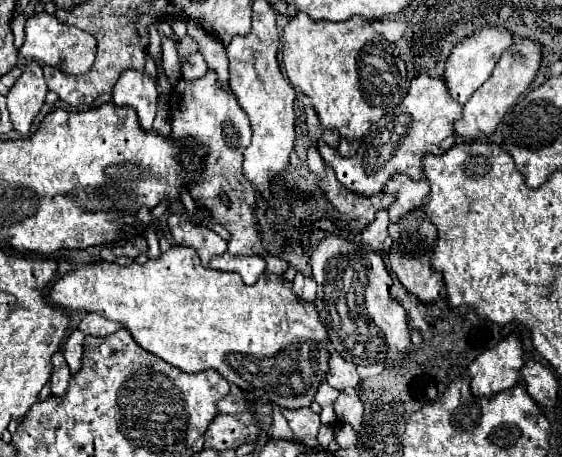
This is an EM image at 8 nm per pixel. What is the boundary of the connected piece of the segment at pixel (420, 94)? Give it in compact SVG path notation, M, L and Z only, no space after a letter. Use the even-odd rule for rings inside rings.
M427 74L417 76L403 102L393 110L393 114L383 116L373 124L371 134L363 138L357 154L353 158L337 156L335 148L319 144L319 154L327 166L335 170L337 180L355 194L373 196L383 190L383 186L395 176L405 174L411 180L421 178L421 160L425 154L443 154L443 140L453 136L453 122L461 118L461 104L453 104L445 82L441 78L429 78Z

